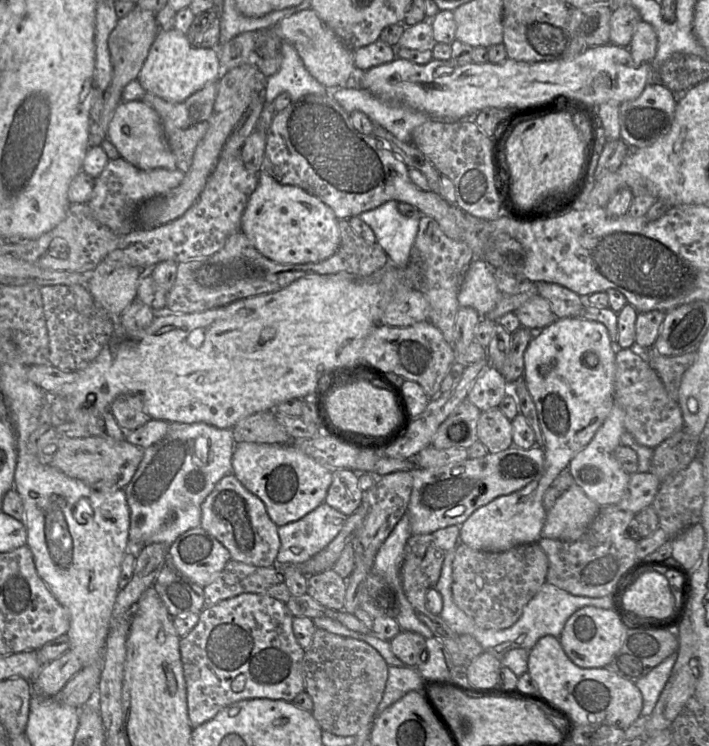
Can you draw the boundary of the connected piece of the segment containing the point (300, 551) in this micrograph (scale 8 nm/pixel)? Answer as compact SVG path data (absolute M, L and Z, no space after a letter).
M323 502L316 509L302 517L278 527L280 549L276 557L278 564L302 564L327 547L343 529L348 516Z

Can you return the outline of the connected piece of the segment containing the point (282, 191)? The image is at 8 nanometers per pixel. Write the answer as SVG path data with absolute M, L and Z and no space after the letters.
M261 170L258 172L258 185L242 214L240 231L270 260L280 264L306 264L324 261L337 251L341 241L338 222L334 211L319 198L298 186L280 184Z

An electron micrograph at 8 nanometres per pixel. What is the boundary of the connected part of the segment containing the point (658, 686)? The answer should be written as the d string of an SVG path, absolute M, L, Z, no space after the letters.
M677 652L670 655L648 674L635 682L643 697L641 716L649 717L662 693L675 665Z

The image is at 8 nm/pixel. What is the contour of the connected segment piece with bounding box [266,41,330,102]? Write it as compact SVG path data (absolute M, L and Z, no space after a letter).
M288 41L282 44L280 70L268 77L266 102L273 102L283 92L297 101L307 94L327 95L330 90L317 81L307 70L296 48Z

